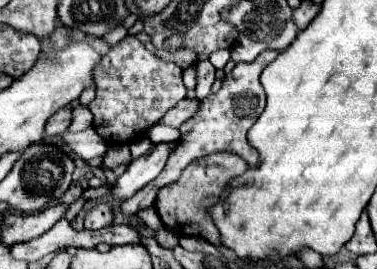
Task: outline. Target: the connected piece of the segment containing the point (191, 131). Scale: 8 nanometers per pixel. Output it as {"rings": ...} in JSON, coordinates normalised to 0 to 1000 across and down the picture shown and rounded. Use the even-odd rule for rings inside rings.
{"rings":[[[700,190],[679,227],[668,234],[631,234],[615,264],[610,286],[594,286],[589,331],[578,346],[557,346],[552,368],[541,368],[520,413],[520,428],[509,428],[509,442],[499,442],[483,465],[483,509],[477,509],[477,539],[451,569],[446,606],[435,621],[435,636],[403,673],[393,680],[377,710],[366,710],[350,740],[329,747],[318,762],[324,799],[361,799],[366,784],[387,777],[403,762],[403,740],[414,732],[414,717],[462,680],[467,665],[477,665],[483,636],[504,613],[520,606],[531,591],[541,591],[546,576],[578,569],[578,561],[605,561],[621,576],[637,576],[663,621],[684,613],[684,561],[658,532],[653,494],[658,480],[679,457],[679,442],[695,428],[700,390],[706,390],[706,361],[700,361],[700,331],[690,316],[690,271],[700,264],[700,249],[711,234],[721,234],[737,212],[732,190]]]}

